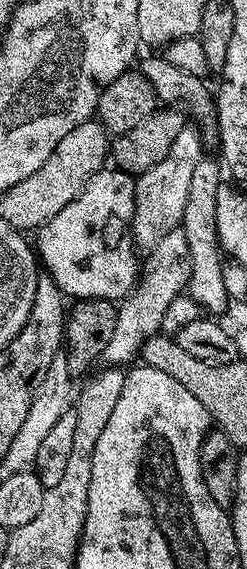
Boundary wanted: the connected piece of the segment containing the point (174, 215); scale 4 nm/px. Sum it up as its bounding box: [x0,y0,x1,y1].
[131,128,205,252]

